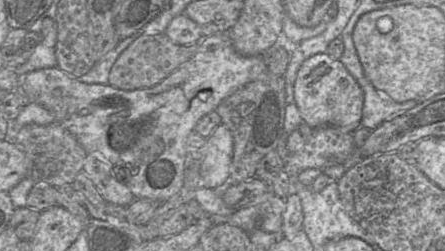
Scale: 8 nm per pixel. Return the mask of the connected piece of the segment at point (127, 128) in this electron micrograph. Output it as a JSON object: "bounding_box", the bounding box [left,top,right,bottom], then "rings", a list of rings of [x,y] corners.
{"bounding_box":[19,33,266,203],"rings":[[[228,33],[204,37],[196,53],[158,84],[136,90],[122,90],[110,84],[87,84],[72,77],[59,67],[31,71],[20,81],[19,88],[30,102],[37,103],[53,114],[55,121],[72,133],[87,153],[95,153],[111,165],[123,165],[127,178],[122,180],[135,199],[163,203],[183,192],[188,165],[186,140],[198,121],[216,110],[229,94],[266,71],[264,55],[245,56],[233,47]]]}

